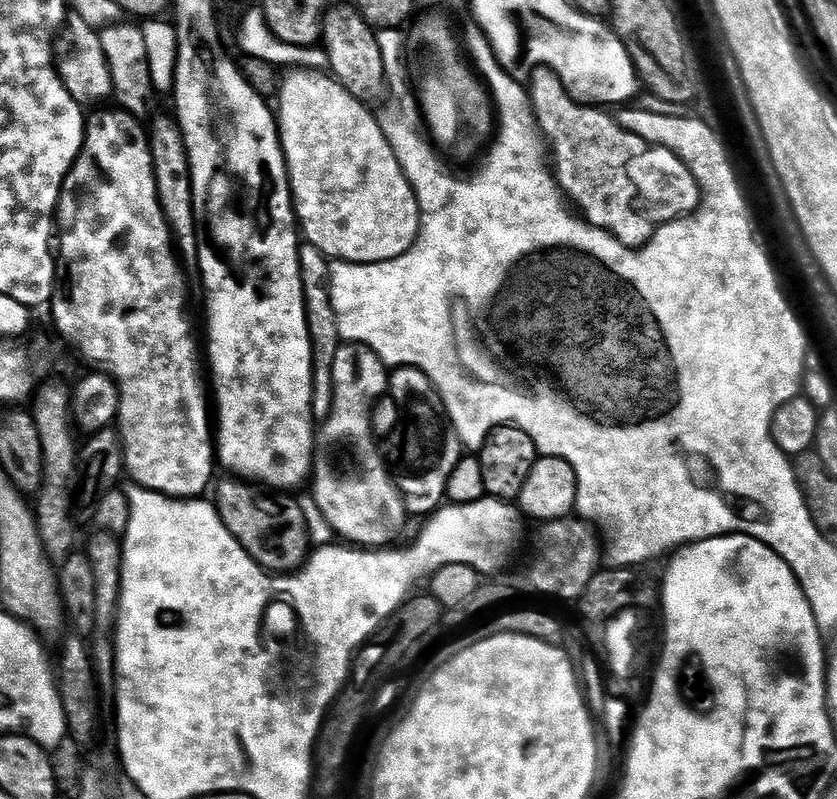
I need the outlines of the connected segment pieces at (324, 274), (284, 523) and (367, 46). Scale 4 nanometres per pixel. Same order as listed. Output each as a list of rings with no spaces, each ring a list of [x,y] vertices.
[[[307,242],[301,245],[299,258],[300,276],[303,279],[304,299],[307,306],[308,329],[311,332],[312,362],[315,366],[312,413],[315,419],[324,420],[332,412],[334,356],[341,343],[331,295],[331,265],[326,256],[322,255],[313,244]]]
[[[227,478],[220,485],[217,483],[214,503],[217,512],[220,513],[222,522],[230,534],[240,545],[255,558],[257,564],[269,574],[296,574],[303,569],[310,556],[308,548],[308,520],[304,512],[292,500],[279,500],[279,495],[269,494],[256,486],[249,486],[244,482],[237,482],[235,479]]]
[[[349,5],[349,7],[336,6],[331,11],[330,10],[331,8],[325,13],[322,20],[322,45],[324,44],[324,50],[330,64],[330,66],[328,66],[329,71],[340,80],[348,93],[352,93],[355,97],[363,100],[367,99],[367,95],[375,86],[384,80],[381,45],[378,46],[376,42],[373,27],[366,22],[355,7],[351,5]]]

